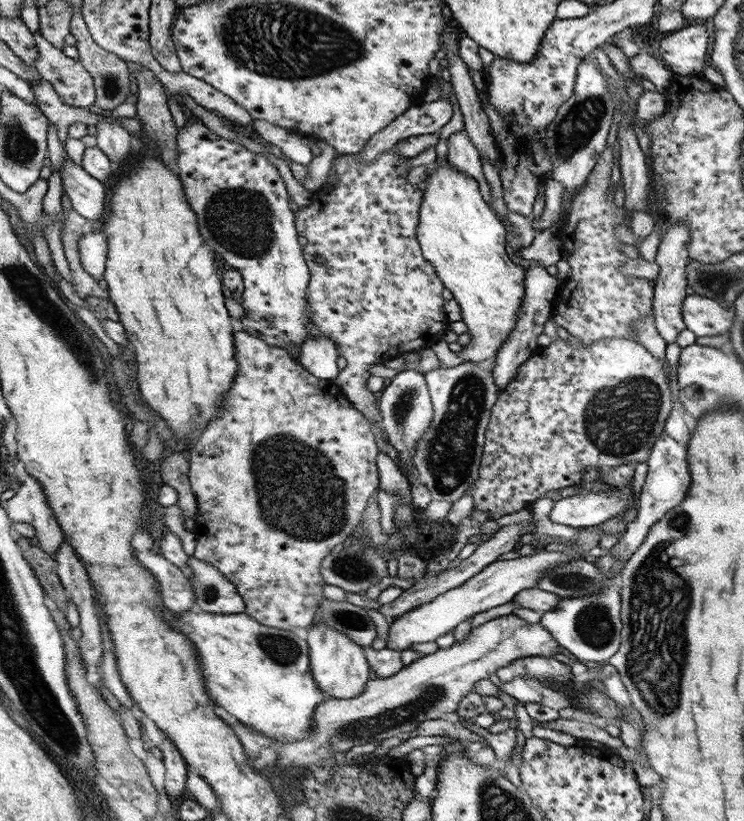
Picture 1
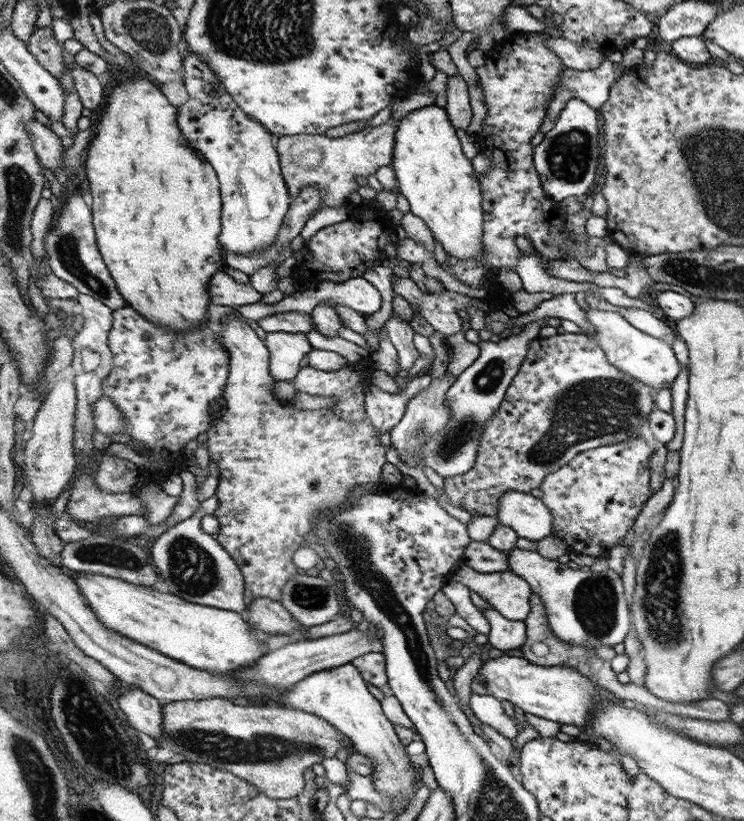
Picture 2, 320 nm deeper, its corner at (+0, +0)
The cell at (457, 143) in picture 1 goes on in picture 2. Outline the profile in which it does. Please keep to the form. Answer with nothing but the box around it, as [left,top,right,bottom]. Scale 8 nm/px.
[445,74,473,130]

